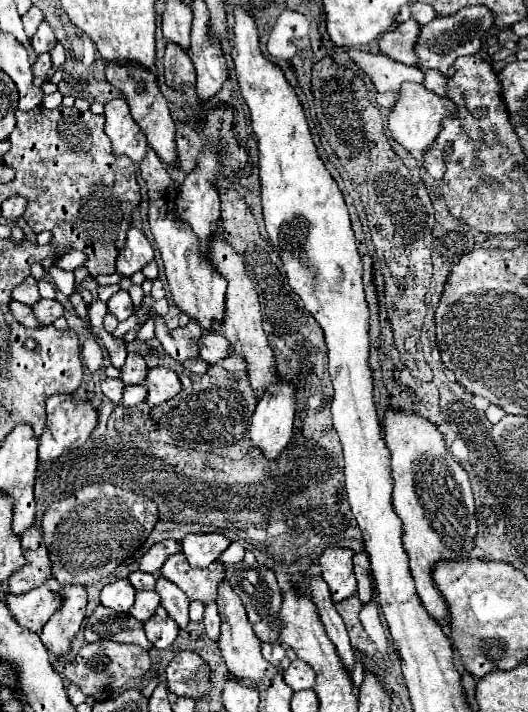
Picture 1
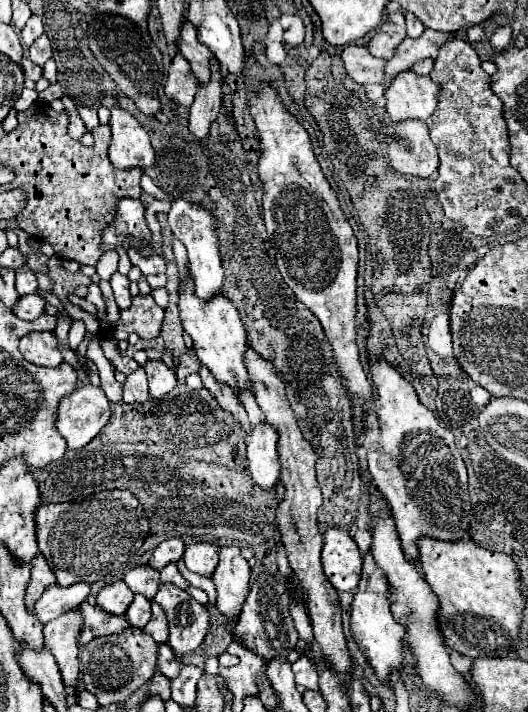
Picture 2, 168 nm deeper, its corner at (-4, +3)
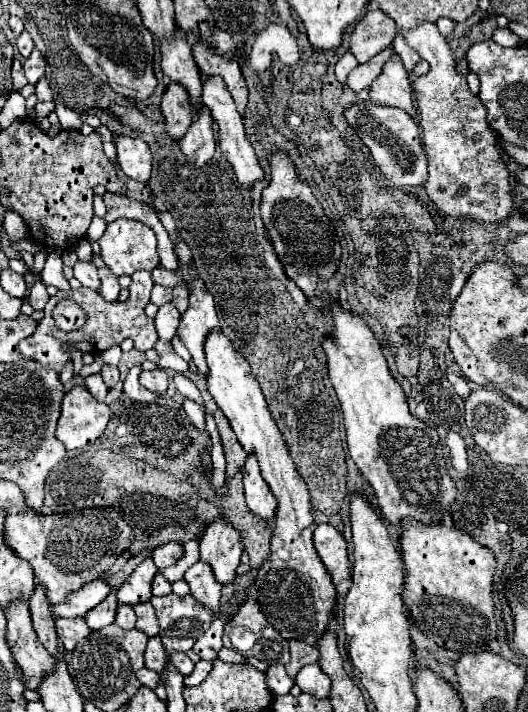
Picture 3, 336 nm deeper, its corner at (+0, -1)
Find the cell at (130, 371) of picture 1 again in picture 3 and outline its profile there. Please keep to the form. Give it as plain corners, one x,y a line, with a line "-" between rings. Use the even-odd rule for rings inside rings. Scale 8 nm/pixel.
106,364
100,374
102,374
102,378
104,378
104,382
106,382
108,388
112,388
112,386
118,382
118,378
120,378
118,368
116,368
116,366
110,366
110,364

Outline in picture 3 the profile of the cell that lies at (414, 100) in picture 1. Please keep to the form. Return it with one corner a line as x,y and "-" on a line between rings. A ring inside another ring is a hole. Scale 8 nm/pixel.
400,58
386,62
380,78
376,78
376,82
372,82
370,86
370,100
378,106
394,106
408,112
410,116
416,116
412,84

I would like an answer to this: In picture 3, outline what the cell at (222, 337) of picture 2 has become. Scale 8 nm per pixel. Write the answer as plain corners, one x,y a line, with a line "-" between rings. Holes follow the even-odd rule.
212,330
204,340
204,356
208,364
208,392
228,418
244,450
256,454
262,476
278,500
270,556
256,576
256,600
260,602
260,608
264,608
268,622
280,634
284,634
286,640
302,640
314,646
334,618
332,608
336,602
336,590
312,544
314,518
310,514
312,506
308,488
300,478
288,446
268,412
268,404
250,370
250,364
234,350
232,340
222,330

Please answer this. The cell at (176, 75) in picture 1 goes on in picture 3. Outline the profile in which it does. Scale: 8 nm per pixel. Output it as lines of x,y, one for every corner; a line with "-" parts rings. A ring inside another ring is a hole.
170,82
170,86
166,88
166,92
162,96
160,108
166,118
166,132
170,134
170,138
178,140
180,136
184,136
194,118
190,96
188,96
188,90
184,88
184,84

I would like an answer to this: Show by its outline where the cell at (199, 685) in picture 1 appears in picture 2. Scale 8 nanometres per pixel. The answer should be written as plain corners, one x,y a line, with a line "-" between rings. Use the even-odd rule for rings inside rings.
168,644
158,646
158,670
170,680
180,674
180,662
176,660
176,656

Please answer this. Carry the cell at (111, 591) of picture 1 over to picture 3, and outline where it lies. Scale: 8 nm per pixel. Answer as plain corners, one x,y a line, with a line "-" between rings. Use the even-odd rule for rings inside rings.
110,592
108,598
104,598
98,606
94,606
84,616
84,620
88,622
88,626
92,630
100,630
100,628
104,628
104,626
108,626
108,624
114,622
116,610
118,610
118,598
116,598
116,592

